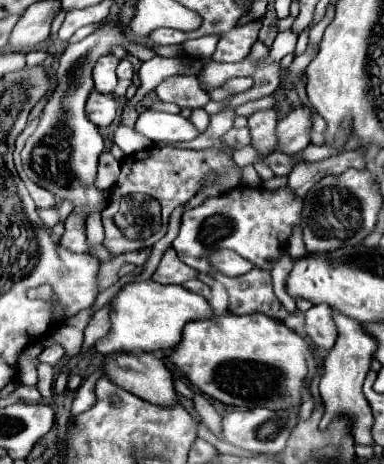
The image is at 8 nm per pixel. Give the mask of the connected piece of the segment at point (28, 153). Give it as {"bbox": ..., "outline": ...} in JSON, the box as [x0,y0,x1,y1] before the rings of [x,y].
{"bbox":[21,24,127,214],"outline":[[[119,24],[105,26],[89,34],[85,40],[67,46],[59,60],[57,88],[41,114],[37,130],[27,138],[27,144],[21,152],[23,170],[35,184],[59,198],[69,198],[77,210],[87,210],[87,214],[95,212],[103,202],[103,192],[93,186],[97,158],[103,150],[103,138],[99,128],[85,116],[85,102],[93,90],[93,66],[103,54],[109,54],[111,46],[127,46]]]}

